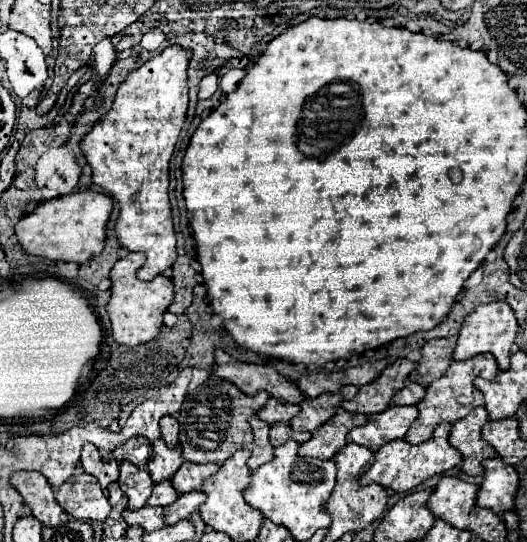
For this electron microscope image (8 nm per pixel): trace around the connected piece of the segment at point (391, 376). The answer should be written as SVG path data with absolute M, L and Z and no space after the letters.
M397 360L387 366L385 372L371 384L361 386L353 398L353 412L361 414L379 414L389 408L391 398L397 390L401 390L409 378L409 372L417 368L417 362Z

